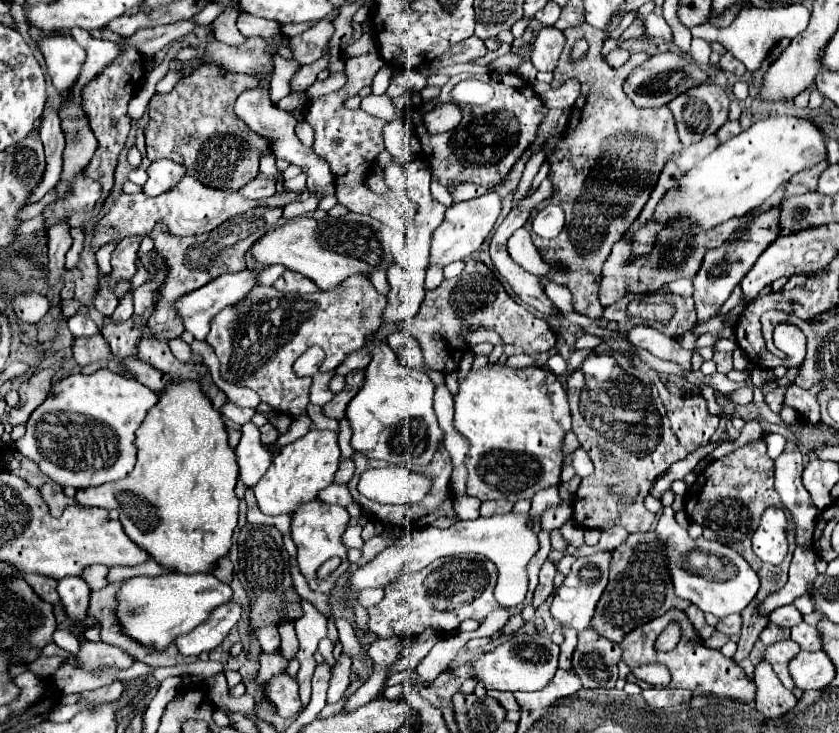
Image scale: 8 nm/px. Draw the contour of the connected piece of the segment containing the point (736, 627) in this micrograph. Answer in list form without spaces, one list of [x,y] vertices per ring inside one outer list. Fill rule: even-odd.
[[[730,615],[730,617],[720,619],[720,623],[718,623],[718,631],[728,633],[728,635],[736,635],[736,633],[740,633],[740,631],[742,631],[742,617],[740,617],[740,615]]]

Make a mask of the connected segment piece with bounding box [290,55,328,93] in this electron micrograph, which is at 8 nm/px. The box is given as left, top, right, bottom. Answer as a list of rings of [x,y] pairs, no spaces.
[[[324,55],[324,57],[320,57],[318,61],[300,67],[300,69],[294,73],[294,77],[290,79],[290,91],[302,91],[302,93],[306,93],[306,91],[310,89],[310,85],[316,81],[316,75],[318,75],[322,69],[326,69],[326,65],[328,65],[328,57]]]

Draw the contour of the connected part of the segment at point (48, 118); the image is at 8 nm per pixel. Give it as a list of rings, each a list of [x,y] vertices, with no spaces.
[[[48,111],[44,115],[38,135],[40,135],[40,139],[44,143],[44,151],[46,151],[46,169],[44,169],[40,185],[28,195],[26,205],[38,203],[58,183],[60,173],[62,173],[62,151],[66,147],[66,139],[60,129],[60,117],[56,111]]]

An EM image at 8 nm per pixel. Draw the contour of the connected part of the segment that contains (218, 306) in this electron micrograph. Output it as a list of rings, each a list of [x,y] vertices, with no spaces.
[[[244,269],[240,273],[226,273],[222,277],[216,277],[214,281],[210,281],[206,287],[196,289],[194,293],[188,293],[184,297],[180,297],[180,301],[176,301],[176,309],[184,319],[184,327],[186,331],[190,331],[194,335],[194,339],[198,341],[206,341],[208,329],[210,329],[210,319],[220,313],[224,307],[236,305],[242,299],[248,297],[248,293],[258,285],[258,269]]]

